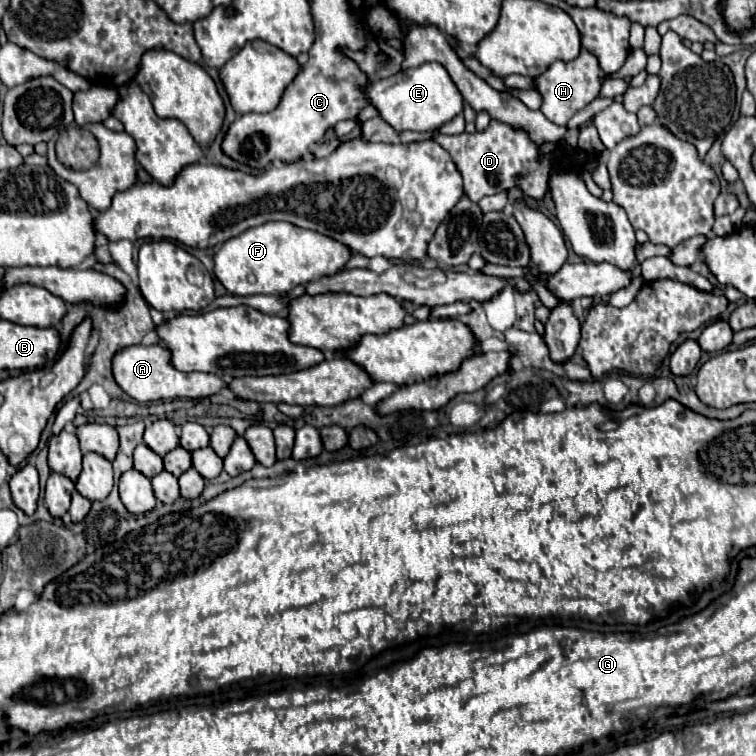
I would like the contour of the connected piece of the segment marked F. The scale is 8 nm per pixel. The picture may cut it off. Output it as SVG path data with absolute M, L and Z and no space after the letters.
M273 221L247 229L221 245L215 253L215 277L233 295L281 295L297 285L339 273L351 259L351 249L323 233L301 229L293 223Z

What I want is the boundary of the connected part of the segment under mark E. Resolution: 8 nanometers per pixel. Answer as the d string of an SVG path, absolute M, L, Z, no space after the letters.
M423 63L369 85L367 95L395 131L437 131L463 111L463 95L441 63Z

